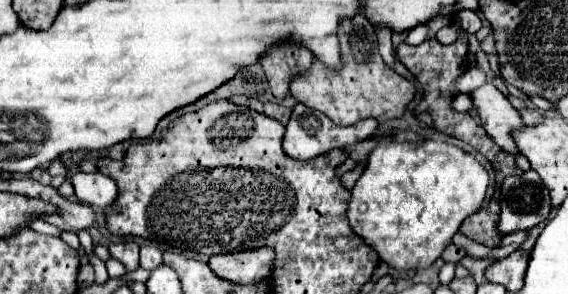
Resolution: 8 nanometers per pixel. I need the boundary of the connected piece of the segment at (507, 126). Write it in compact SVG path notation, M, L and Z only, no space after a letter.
M490 82L472 92L472 102L480 114L480 122L486 128L488 136L508 154L516 156L518 146L512 138L512 132L524 126L518 110Z

